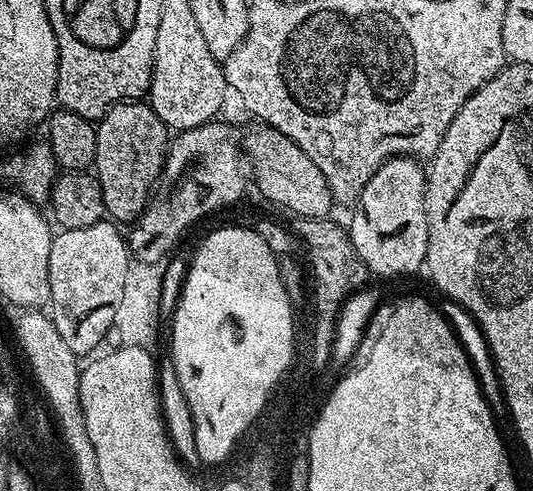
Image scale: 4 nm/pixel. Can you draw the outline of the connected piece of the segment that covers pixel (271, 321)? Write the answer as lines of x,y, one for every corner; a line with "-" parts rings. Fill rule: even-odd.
229,225
226,229
217,229
214,233
209,233
201,241
201,246
197,249
197,254
188,262
187,272
185,274
184,285
181,286
181,295
177,301
177,307
171,314
171,321
173,321
173,373
177,376
177,385
181,388
181,397
185,400
185,405
189,408
189,417
193,420
193,449
197,452
197,457
201,461
206,461
209,465
217,465
220,461
225,461
233,453
233,448
236,447
237,442
240,442
245,435
241,429
245,429
245,421
250,421
253,413
257,413
257,405
261,405
261,397
265,397
265,389
269,389
269,385
273,385
273,381
277,381
277,373
281,373
281,369
285,369
285,361
289,361
289,340
291,336
292,325
292,311
291,303
288,301
287,291
284,289
283,279
280,277
280,267
278,265
277,255
274,254
263,239
256,234
253,227
247,229
240,229
237,225

